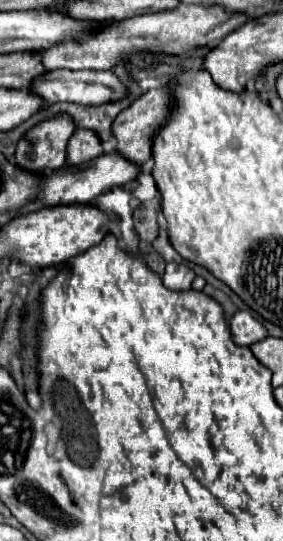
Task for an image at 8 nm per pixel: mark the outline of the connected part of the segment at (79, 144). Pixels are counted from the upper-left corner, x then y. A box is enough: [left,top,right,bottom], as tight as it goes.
[67,130,103,166]

